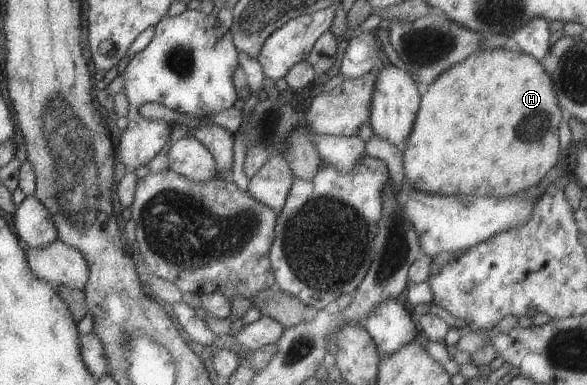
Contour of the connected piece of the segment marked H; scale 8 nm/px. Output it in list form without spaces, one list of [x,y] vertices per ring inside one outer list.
[[[496,48],[492,50],[478,50],[471,53],[459,64],[444,70],[431,84],[423,86],[420,96],[420,105],[415,113],[412,131],[408,134],[402,150],[402,173],[405,180],[416,189],[424,193],[437,193],[438,195],[475,195],[480,197],[502,197],[523,193],[541,182],[545,173],[557,165],[560,158],[558,141],[558,126],[565,116],[555,98],[551,77],[541,67],[537,59],[521,51],[511,52]]]

